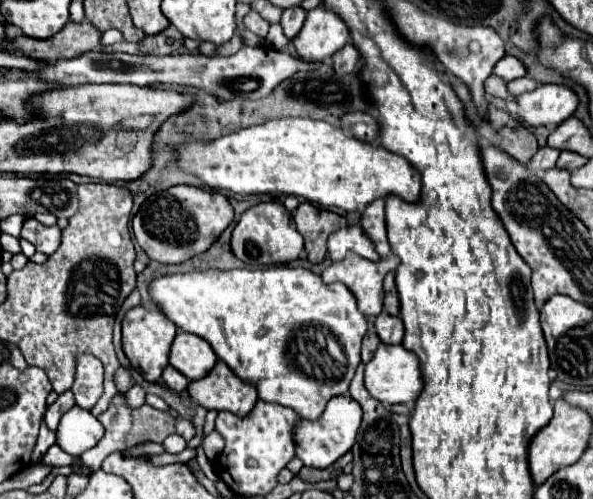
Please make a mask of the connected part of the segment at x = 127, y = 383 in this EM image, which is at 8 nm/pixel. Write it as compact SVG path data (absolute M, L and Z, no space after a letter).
M118 367L114 373L114 383L118 387L118 393L126 393L134 385L134 379L126 367Z

